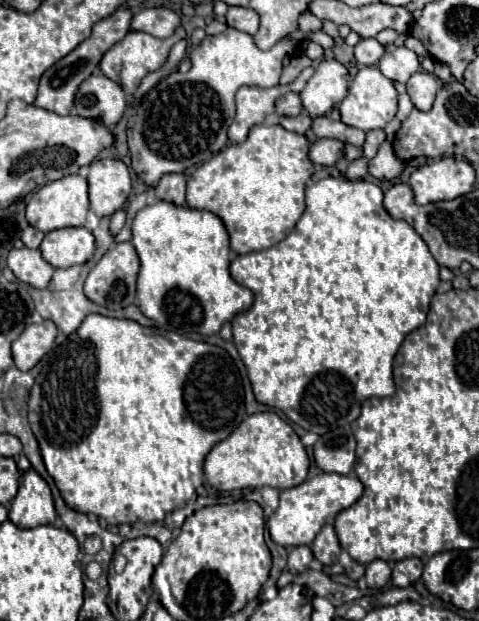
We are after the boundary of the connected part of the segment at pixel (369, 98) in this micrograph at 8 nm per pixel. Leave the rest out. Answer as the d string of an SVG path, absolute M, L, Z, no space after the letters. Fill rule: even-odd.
M368 66L368 68L362 68L354 76L350 92L340 102L338 110L340 110L340 120L346 126L354 126L354 128L360 128L364 132L370 132L370 130L376 130L376 128L384 128L396 116L398 92L396 92L392 80L388 80L384 74L380 74L380 70L376 66Z

